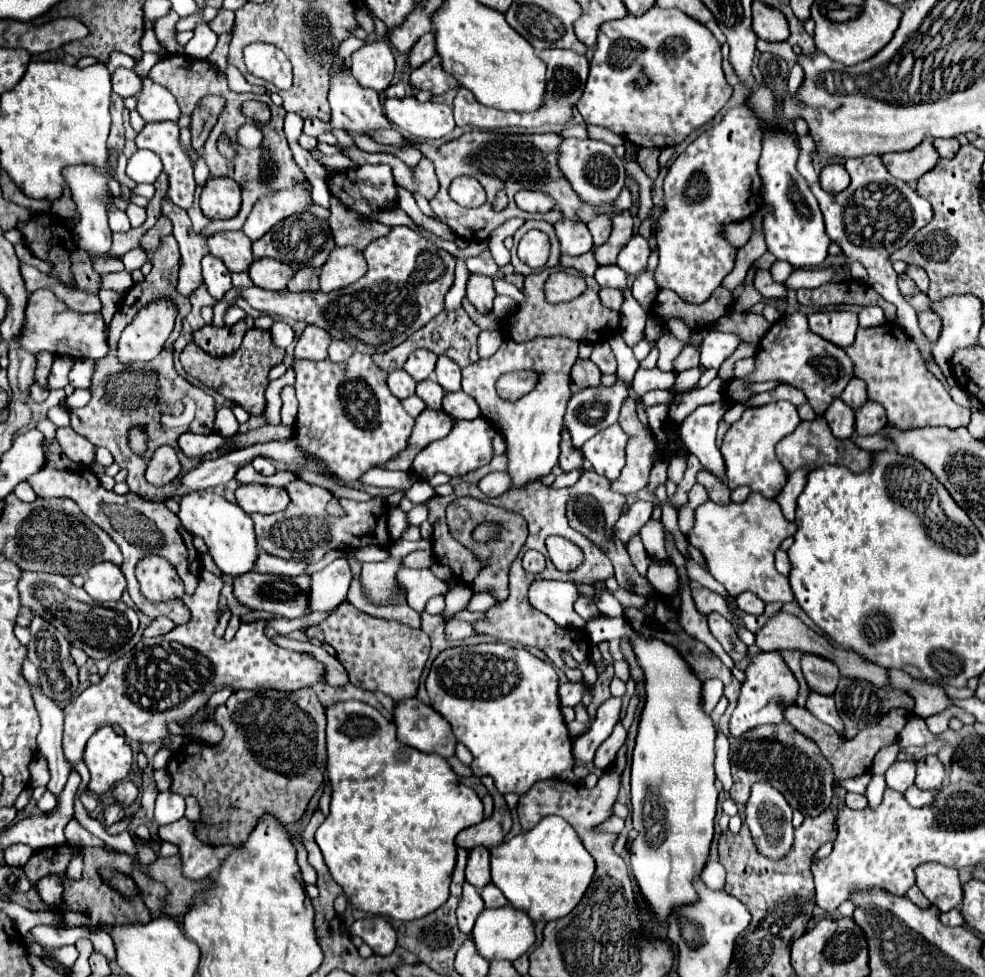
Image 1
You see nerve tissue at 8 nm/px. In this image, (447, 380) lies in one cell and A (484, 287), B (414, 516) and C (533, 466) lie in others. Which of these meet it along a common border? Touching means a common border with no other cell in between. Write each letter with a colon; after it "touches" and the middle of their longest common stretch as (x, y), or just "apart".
A: apart
B: apart
C: touches (461, 378)

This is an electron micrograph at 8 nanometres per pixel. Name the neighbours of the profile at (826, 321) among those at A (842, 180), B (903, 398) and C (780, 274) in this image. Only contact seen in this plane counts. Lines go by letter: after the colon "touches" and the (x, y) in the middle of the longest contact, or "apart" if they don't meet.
A: apart
B: touches (854, 339)
C: apart

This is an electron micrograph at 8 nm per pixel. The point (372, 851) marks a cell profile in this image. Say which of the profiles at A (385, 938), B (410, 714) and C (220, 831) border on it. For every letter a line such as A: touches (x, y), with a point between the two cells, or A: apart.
A: touches (382, 916)
B: touches (412, 746)
C: touches (325, 739)

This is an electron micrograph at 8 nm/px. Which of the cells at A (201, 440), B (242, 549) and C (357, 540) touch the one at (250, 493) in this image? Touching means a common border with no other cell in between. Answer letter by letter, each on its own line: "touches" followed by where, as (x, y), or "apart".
A: apart
B: touches (242, 509)
C: touches (271, 513)

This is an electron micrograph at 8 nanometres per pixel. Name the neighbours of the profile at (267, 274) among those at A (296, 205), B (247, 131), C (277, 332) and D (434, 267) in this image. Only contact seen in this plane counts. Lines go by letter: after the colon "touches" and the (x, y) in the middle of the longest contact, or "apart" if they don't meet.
A: apart
B: apart
C: apart
D: touches (266, 289)

